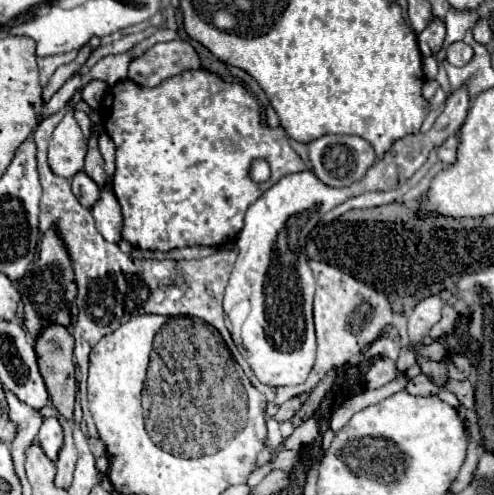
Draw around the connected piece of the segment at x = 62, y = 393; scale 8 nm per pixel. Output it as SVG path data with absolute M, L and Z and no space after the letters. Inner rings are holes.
M52 324L48 328L44 328L44 332L38 336L36 340L36 354L38 354L38 364L40 364L40 372L42 378L46 382L52 406L66 418L72 420L74 414L74 400L76 400L76 366L74 366L74 338L68 332L68 328Z

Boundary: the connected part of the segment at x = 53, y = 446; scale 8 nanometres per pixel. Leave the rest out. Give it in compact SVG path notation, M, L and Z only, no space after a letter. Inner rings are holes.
M48 418L42 428L40 428L40 434L38 434L38 442L40 442L40 448L44 450L44 454L50 458L50 460L56 460L58 458L58 452L64 444L64 432L62 432L62 426L56 418Z

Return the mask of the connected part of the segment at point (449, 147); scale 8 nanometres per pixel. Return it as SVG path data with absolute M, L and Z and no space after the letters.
M450 136L450 140L446 140L438 150L438 158L448 166L456 162L456 152L458 152L458 136Z

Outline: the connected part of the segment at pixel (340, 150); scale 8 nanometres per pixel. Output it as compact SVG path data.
M326 134L318 140L312 140L308 144L310 150L310 162L314 168L314 174L328 186L344 188L348 184L354 184L364 176L364 172L376 162L374 148L370 142L366 142L360 136L338 136L338 134Z

